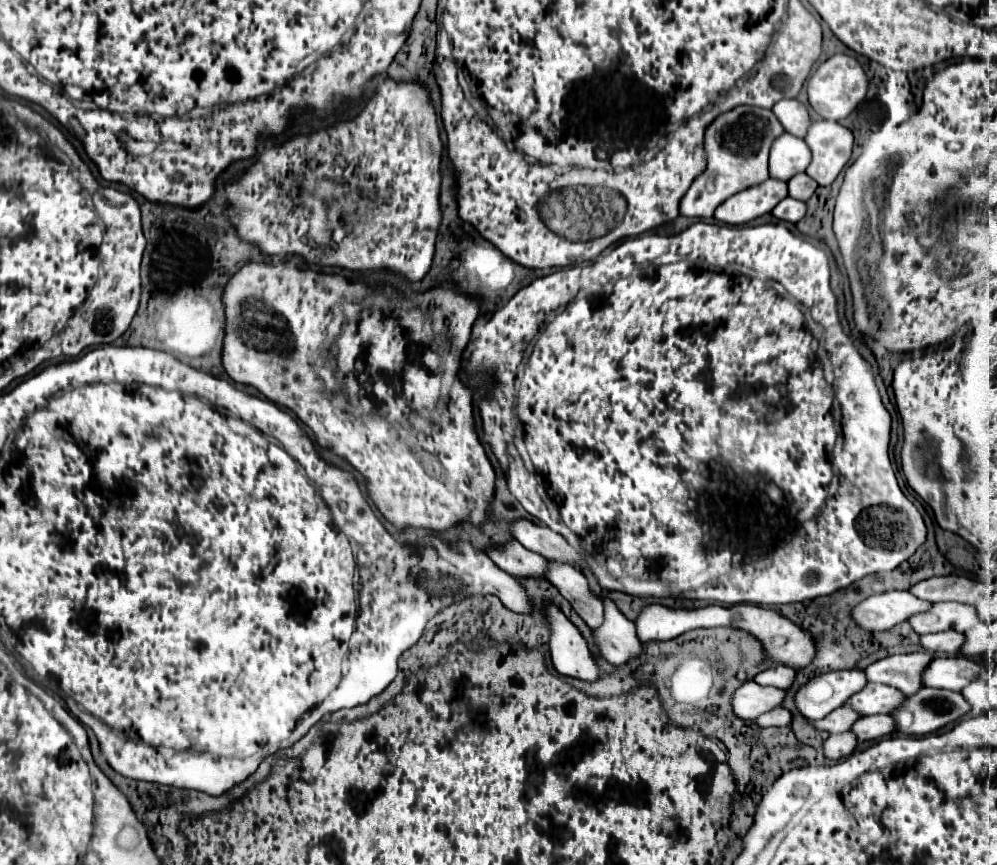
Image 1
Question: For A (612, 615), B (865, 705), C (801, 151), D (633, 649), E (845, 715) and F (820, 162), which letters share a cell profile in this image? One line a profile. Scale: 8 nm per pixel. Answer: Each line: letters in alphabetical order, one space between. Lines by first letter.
A D
B
C
E
F

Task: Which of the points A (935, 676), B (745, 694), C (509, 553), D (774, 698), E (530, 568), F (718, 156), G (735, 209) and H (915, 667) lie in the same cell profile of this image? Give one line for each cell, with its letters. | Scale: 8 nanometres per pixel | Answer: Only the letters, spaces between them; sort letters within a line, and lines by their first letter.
A
B D
C E
F
G
H

